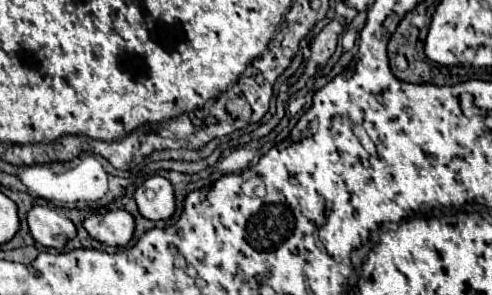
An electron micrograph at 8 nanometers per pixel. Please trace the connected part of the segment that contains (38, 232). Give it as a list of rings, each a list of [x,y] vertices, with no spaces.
[[[32,207],[28,213],[28,225],[36,243],[58,251],[62,251],[64,245],[76,235],[74,223],[62,211],[50,207]]]

